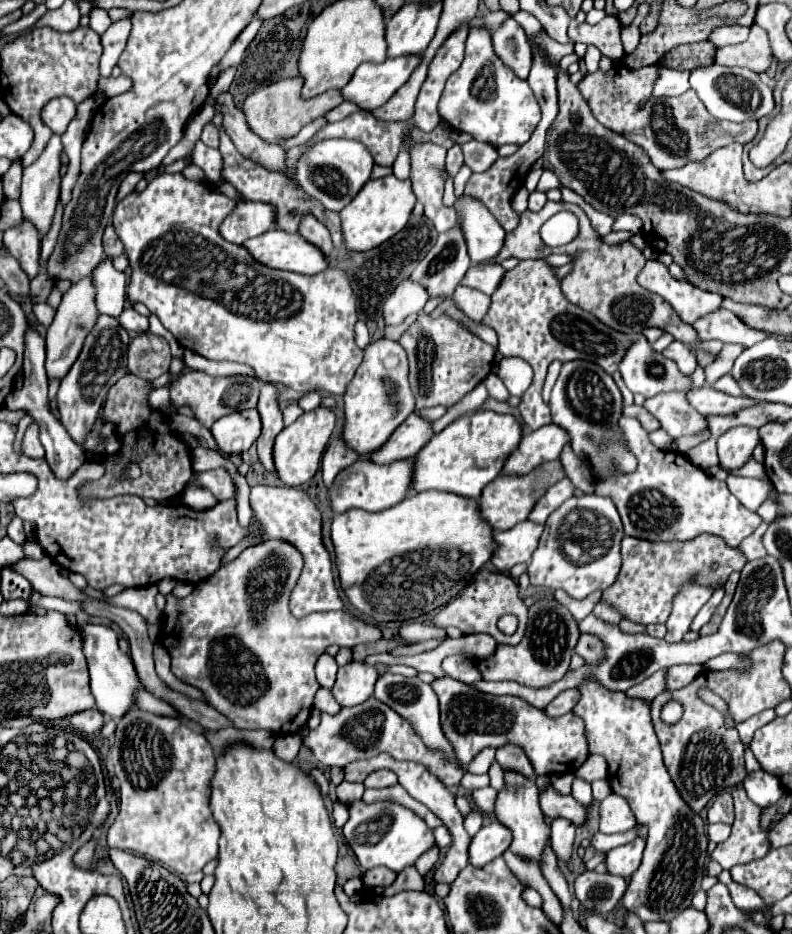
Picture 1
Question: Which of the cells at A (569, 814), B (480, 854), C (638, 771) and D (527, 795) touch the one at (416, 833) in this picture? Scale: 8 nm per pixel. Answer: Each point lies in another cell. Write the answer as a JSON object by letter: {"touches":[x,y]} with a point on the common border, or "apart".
{"A":"apart","B":"apart","C":"apart","D":"apart"}

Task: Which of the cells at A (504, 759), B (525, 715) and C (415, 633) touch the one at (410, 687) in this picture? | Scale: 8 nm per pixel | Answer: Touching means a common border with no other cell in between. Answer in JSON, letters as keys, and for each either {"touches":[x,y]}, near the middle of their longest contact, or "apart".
{"A":"apart","B":{"touches":[440,722]},"C":"apart"}

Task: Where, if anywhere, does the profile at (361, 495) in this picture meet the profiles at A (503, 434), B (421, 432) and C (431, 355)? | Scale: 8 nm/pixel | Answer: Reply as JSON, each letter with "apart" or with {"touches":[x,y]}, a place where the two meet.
{"A":{"touches":[411,475]},"B":{"touches":[387,463]},"C":"apart"}

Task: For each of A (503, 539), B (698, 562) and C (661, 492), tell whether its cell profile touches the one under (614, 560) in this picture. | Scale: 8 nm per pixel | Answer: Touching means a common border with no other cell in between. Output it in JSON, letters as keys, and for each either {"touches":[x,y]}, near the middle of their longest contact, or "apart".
{"A":{"touches":[537,544]},"B":{"touches":[619,567]},"C":{"touches":[616,508]}}

